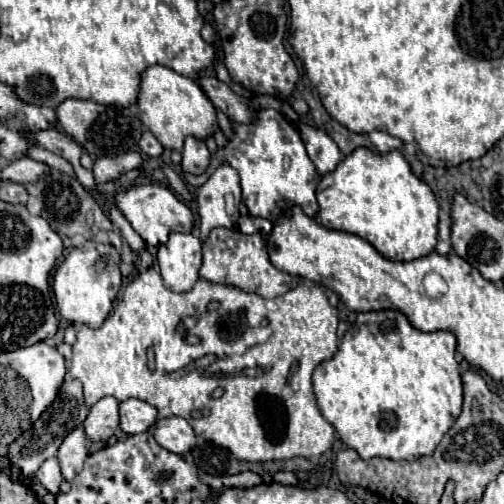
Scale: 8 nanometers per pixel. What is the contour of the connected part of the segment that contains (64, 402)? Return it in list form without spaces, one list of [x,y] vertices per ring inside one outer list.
[[[67,377],[63,381],[63,385],[59,387],[59,393],[55,397],[55,401],[41,413],[41,417],[33,423],[33,429],[27,429],[21,437],[17,437],[9,449],[5,453],[1,453],[3,457],[7,457],[7,461],[11,463],[11,467],[19,469],[21,473],[21,481],[25,485],[31,483],[31,475],[39,469],[39,465],[47,459],[47,457],[53,457],[59,449],[59,445],[63,443],[63,439],[77,427],[83,425],[85,417],[87,417],[87,411],[89,407],[85,405],[85,399],[83,399],[83,385],[79,379],[71,379]]]

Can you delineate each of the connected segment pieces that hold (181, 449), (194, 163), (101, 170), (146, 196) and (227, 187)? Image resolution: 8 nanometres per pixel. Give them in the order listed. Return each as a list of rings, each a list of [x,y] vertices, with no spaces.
[[[163,417],[153,425],[153,437],[167,451],[183,455],[195,447],[195,433],[183,417]]]
[[[189,135],[183,145],[181,167],[187,169],[189,173],[203,173],[207,169],[207,157],[209,157],[209,149],[205,141]]]
[[[127,151],[117,157],[101,157],[93,167],[93,175],[97,179],[97,185],[103,185],[103,183],[117,179],[119,175],[123,175],[131,169],[141,167],[141,163],[143,163],[143,159],[137,151]]]
[[[135,185],[129,191],[117,193],[115,203],[121,209],[121,213],[129,219],[133,229],[145,239],[145,243],[153,247],[167,243],[167,237],[175,231],[191,233],[195,225],[195,217],[189,205],[183,203],[175,193],[171,193],[167,187],[161,187],[161,185]]]
[[[221,165],[201,187],[195,189],[195,203],[201,217],[199,239],[205,241],[215,227],[233,227],[233,219],[225,211],[225,197],[233,195],[235,205],[241,201],[239,175],[229,165]]]

